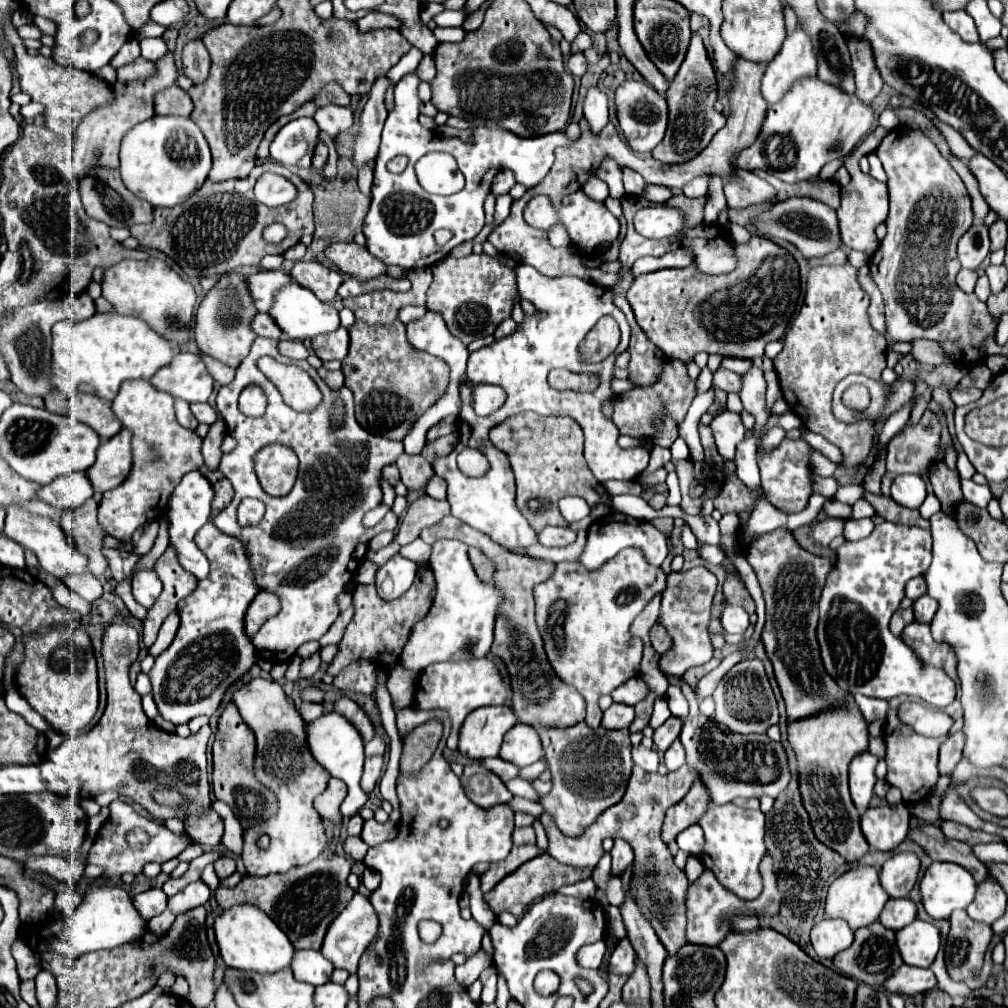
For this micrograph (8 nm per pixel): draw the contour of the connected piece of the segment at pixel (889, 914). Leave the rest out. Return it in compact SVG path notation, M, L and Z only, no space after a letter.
M890 899L880 913L880 923L886 929L898 931L916 919L916 905L910 899Z

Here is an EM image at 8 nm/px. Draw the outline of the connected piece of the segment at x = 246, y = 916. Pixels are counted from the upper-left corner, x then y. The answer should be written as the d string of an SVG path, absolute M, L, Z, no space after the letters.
M242 903L234 905L230 909L224 909L216 919L214 919L214 933L216 933L216 943L220 949L220 955L228 967L238 967L238 969L250 969L250 971L278 971L282 967L288 967L294 955L294 947L290 939L286 937L284 931L256 905Z

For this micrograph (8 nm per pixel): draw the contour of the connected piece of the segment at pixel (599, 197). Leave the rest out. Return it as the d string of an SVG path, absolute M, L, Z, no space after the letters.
M590 177L590 181L582 185L582 191L594 201L604 201L608 197L608 185L600 177Z

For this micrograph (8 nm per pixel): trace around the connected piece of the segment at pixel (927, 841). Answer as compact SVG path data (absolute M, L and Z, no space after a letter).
M930 823L918 825L918 827L910 829L908 837L914 843L918 843L932 861L936 859L936 861L950 861L950 863L962 865L964 869L970 871L970 875L976 879L976 883L982 883L982 879L986 879L986 875L988 875L986 867L974 857L972 847L962 841L946 839L936 825L930 825Z

